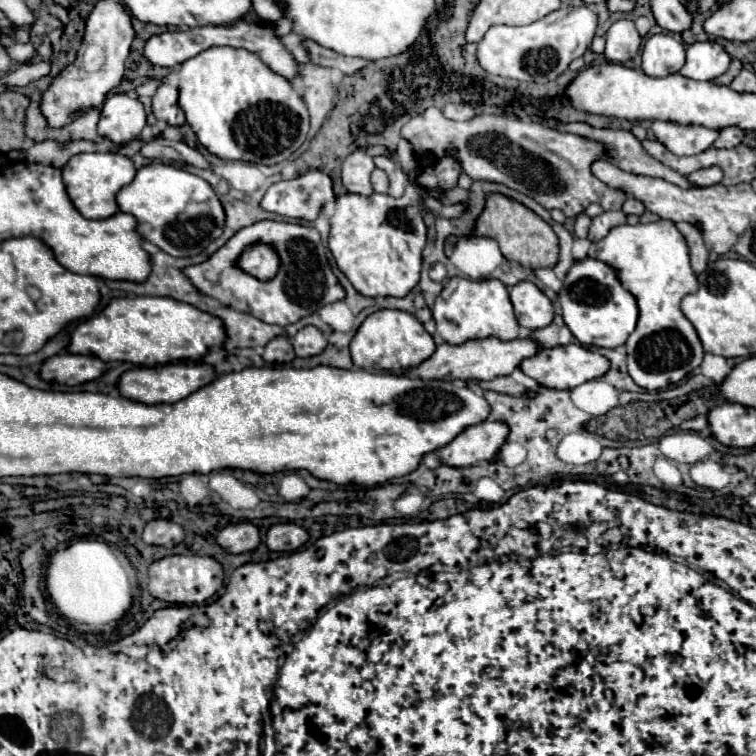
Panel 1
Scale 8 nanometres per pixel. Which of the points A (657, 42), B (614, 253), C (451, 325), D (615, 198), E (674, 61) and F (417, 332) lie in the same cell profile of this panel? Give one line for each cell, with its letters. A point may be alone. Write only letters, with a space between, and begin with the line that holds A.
A E
B
C
D
F

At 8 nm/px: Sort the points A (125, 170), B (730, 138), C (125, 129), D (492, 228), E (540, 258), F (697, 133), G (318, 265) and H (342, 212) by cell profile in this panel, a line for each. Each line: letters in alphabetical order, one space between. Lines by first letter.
A
B
C
D E
F
G
H

